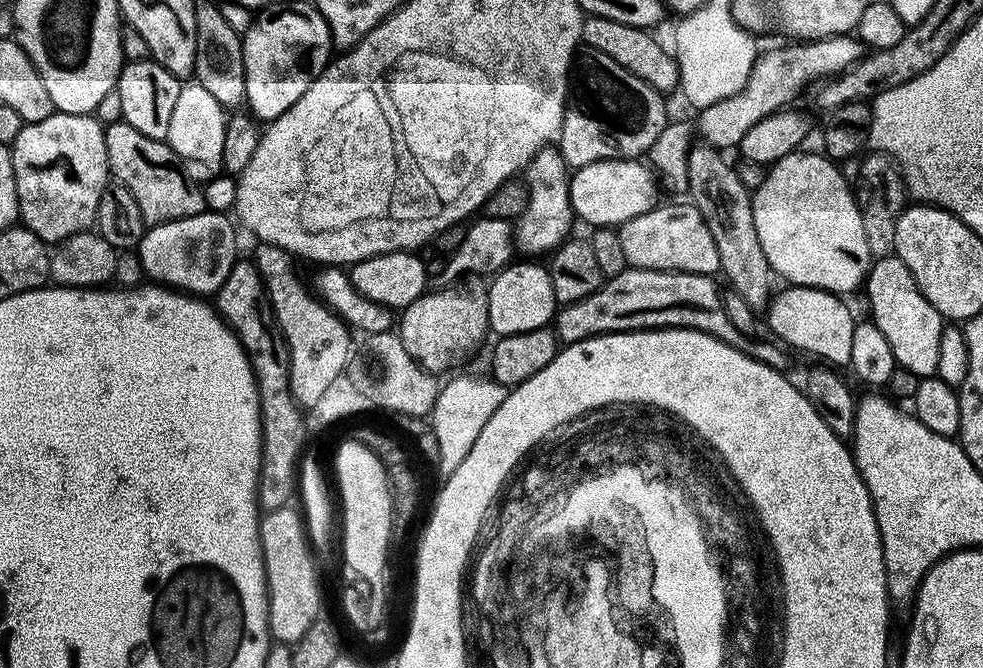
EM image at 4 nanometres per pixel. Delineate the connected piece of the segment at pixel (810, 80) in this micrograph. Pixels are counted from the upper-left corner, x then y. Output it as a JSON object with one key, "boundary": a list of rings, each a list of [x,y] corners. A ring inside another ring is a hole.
{"boundary":[[[853,35],[847,36],[831,36],[829,40],[814,40],[811,42],[792,42],[789,48],[776,48],[773,52],[768,52],[757,59],[754,70],[744,89],[736,96],[726,98],[722,102],[718,102],[714,106],[703,109],[699,113],[700,116],[700,137],[703,143],[708,144],[712,148],[719,150],[727,150],[726,148],[739,149],[740,143],[746,138],[746,134],[750,130],[754,130],[754,126],[758,126],[758,122],[762,122],[766,118],[770,118],[775,112],[787,109],[811,84],[819,85],[821,82],[835,80],[844,72],[848,72],[853,65],[860,63],[866,55],[866,46],[863,42]]]}

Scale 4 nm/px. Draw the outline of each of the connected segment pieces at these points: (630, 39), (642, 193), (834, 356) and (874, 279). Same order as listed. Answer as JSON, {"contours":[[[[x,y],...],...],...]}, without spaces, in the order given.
{"contours":[[[[593,16],[584,21],[583,43],[587,45],[593,52],[601,52],[610,58],[614,58],[614,62],[618,62],[618,66],[622,66],[626,70],[630,70],[630,74],[634,74],[642,82],[646,82],[650,87],[661,94],[669,94],[668,92],[677,91],[680,88],[680,64],[676,61],[675,55],[671,51],[668,52],[655,40],[651,31],[643,28],[635,28],[634,26],[622,26],[622,22],[610,22],[606,18],[598,18]]],[[[607,160],[606,162],[598,162],[579,169],[572,176],[572,208],[576,211],[577,217],[581,221],[585,220],[586,223],[592,224],[591,227],[593,229],[619,229],[634,218],[642,218],[642,214],[653,212],[661,203],[660,192],[662,193],[662,184],[658,179],[657,173],[647,163],[640,160]]],[[[791,285],[773,297],[766,321],[783,345],[818,356],[835,369],[849,367],[850,323],[847,304],[841,297],[818,288]]],[[[889,254],[885,260],[877,259],[873,263],[866,281],[867,292],[872,303],[871,323],[886,334],[886,342],[890,342],[890,350],[894,350],[897,365],[921,378],[935,377],[946,321],[922,294],[918,277],[910,274],[906,262],[902,262],[899,256]]]]}

